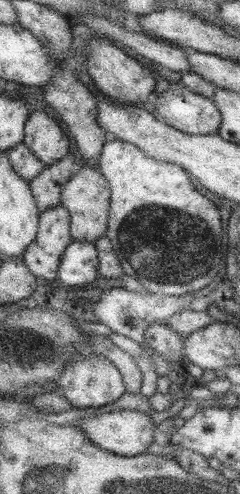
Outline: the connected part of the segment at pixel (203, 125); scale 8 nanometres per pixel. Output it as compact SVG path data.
M171 84L167 91L159 93L155 101L155 109L166 124L191 135L218 133L218 127L222 122L222 115L211 98L193 93L191 89L181 84Z

